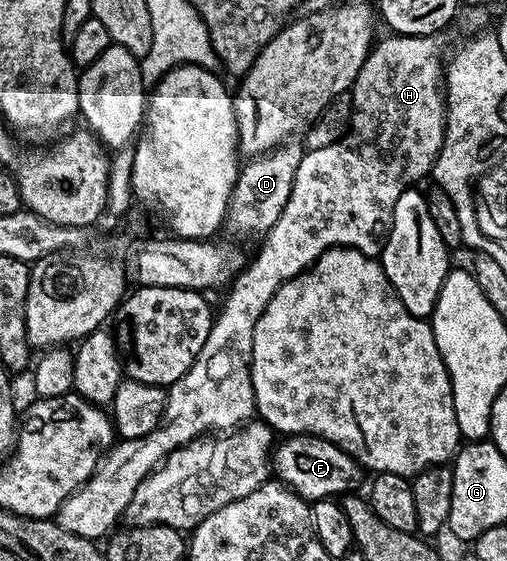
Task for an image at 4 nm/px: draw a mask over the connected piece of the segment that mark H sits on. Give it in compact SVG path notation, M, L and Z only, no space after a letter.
M388 36L385 42L377 41L368 51L368 59L360 65L360 71L356 77L356 83L351 88L352 95L352 127L348 129L348 135L342 140L338 140L338 144L330 144L330 148L318 148L317 150L308 150L304 155L302 164L298 164L298 172L294 176L294 188L290 192L290 200L286 200L286 208L282 208L282 216L278 216L278 224L274 224L274 228L270 228L268 233L263 235L262 241L259 243L260 251L256 254L256 259L249 261L235 278L232 279L227 287L228 295L224 298L224 307L218 310L215 315L212 327L210 328L210 336L206 336L206 344L202 344L202 352L198 352L198 356L194 360L194 364L186 372L186 376L182 376L172 386L167 387L166 393L168 399L164 405L164 415L160 421L160 426L154 428L154 432L150 432L141 438L125 438L117 441L101 458L96 465L96 472L92 477L88 478L78 489L70 495L58 508L58 512L54 515L54 521L62 528L66 528L66 532L74 532L74 536L82 536L93 540L100 540L105 537L123 519L126 508L130 504L130 500L134 497L134 488L138 488L138 484L142 484L142 480L146 480L146 476L151 474L168 455L173 454L180 447L188 445L190 442L203 439L203 434L208 434L211 430L220 430L216 432L228 432L233 428L239 427L241 424L247 423L249 419L256 414L256 401L254 400L254 384L250 376L250 356L252 355L252 341L254 340L254 324L258 320L258 316L262 316L262 312L266 308L266 304L270 304L270 300L274 296L274 292L282 284L286 284L286 280L290 280L294 276L298 276L302 269L300 258L308 258L314 260L318 256L322 256L322 252L326 252L335 246L349 246L363 254L379 256L384 251L384 242L388 239L388 233L392 227L392 217L394 216L394 204L398 204L398 196L402 196L402 192L409 188L415 187L419 178L427 179L432 172L432 165L436 162L436 158L440 154L440 149L444 143L444 72L445 63L440 62L440 41L436 36L425 36L423 38L410 38L407 36Z

